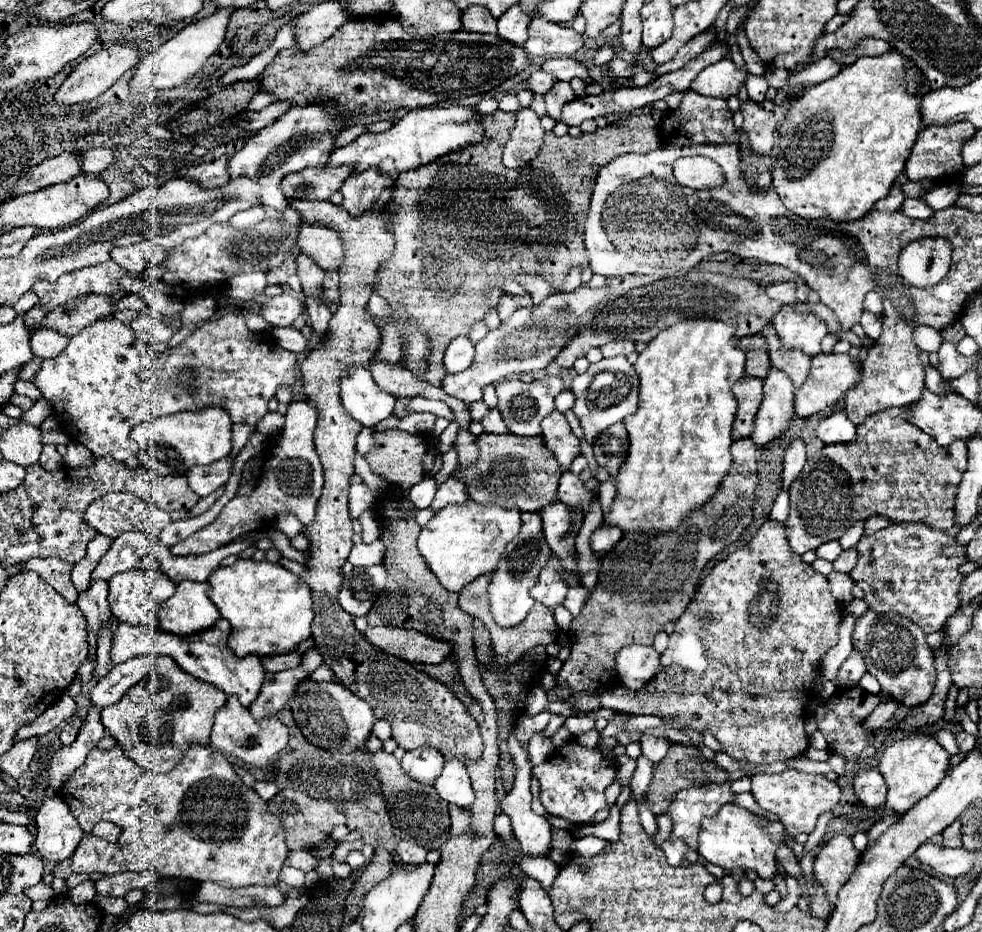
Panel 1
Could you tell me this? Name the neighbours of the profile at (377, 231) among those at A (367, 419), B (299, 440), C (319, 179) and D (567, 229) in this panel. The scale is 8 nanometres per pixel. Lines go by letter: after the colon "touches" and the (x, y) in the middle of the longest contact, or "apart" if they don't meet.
A: touches (340, 395)
B: touches (319, 459)
C: touches (310, 200)
D: touches (393, 239)

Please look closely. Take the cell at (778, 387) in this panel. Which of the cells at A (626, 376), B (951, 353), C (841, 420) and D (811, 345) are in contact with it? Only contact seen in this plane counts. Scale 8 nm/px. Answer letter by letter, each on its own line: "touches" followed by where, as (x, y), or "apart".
A: apart
B: apart
C: apart
D: apart

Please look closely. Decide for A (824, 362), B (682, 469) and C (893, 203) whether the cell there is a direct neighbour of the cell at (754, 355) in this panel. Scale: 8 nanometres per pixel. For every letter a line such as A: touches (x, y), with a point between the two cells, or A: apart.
A: apart
B: touches (743, 353)
C: apart

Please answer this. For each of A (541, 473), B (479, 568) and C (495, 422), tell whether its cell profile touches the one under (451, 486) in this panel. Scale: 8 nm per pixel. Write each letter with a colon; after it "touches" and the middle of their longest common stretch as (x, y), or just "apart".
A: touches (464, 482)
B: touches (451, 503)
C: apart

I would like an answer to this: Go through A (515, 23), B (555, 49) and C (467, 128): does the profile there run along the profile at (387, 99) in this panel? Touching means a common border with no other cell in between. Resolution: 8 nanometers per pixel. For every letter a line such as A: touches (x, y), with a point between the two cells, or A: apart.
A: touches (509, 41)
B: touches (525, 51)
C: touches (423, 107)

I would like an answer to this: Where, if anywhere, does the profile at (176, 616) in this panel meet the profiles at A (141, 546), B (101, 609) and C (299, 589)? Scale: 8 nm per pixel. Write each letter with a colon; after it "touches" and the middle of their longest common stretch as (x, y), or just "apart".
A: apart
B: apart
C: touches (211, 599)

